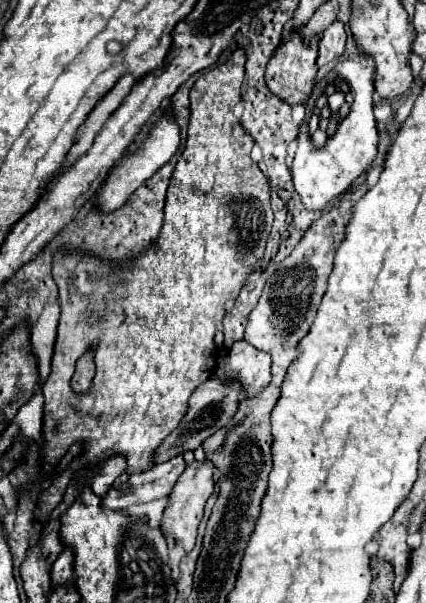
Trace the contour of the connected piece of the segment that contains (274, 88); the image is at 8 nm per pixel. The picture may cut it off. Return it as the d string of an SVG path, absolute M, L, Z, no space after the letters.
M287 34L283 44L275 50L273 58L267 64L265 70L265 82L271 90L271 94L279 96L285 104L289 106L297 106L297 104L305 104L311 96L313 84L315 84L315 76L317 76L317 36L311 38L311 42L305 46L301 34Z

